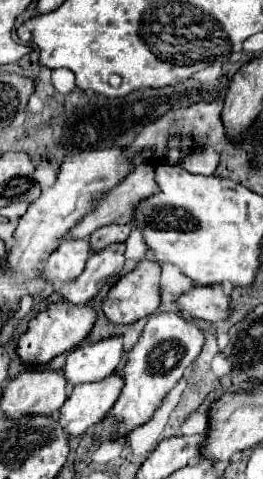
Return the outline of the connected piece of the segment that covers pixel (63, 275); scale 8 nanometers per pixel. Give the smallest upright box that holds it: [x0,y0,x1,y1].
[44,239,92,281]

